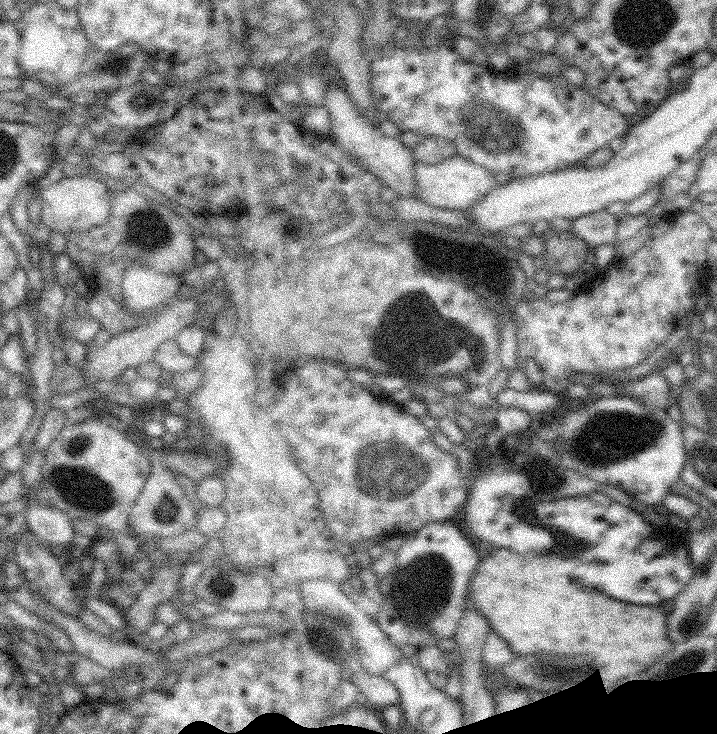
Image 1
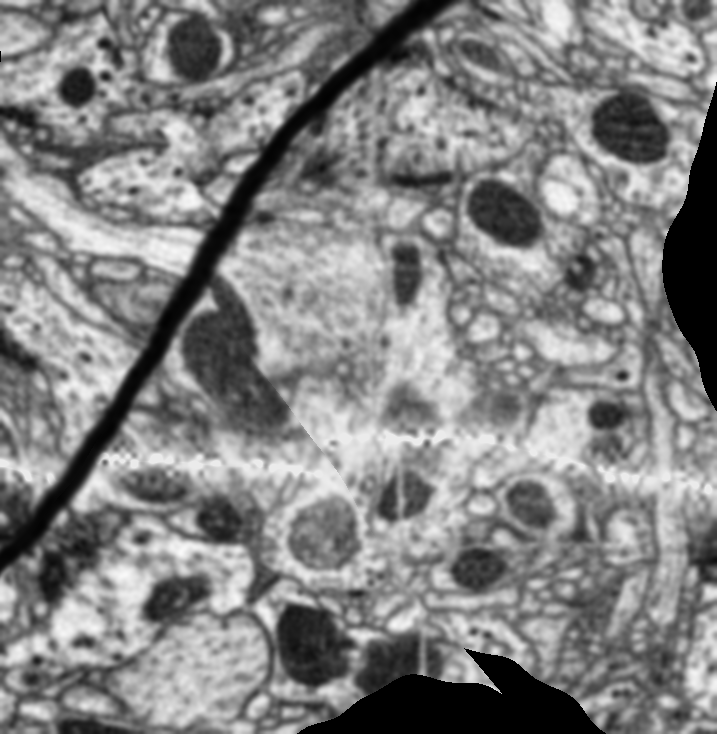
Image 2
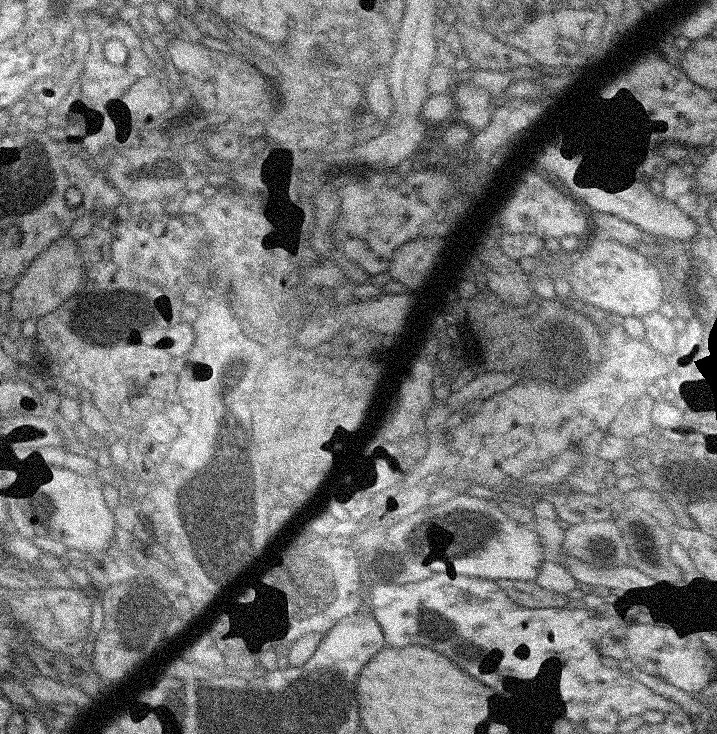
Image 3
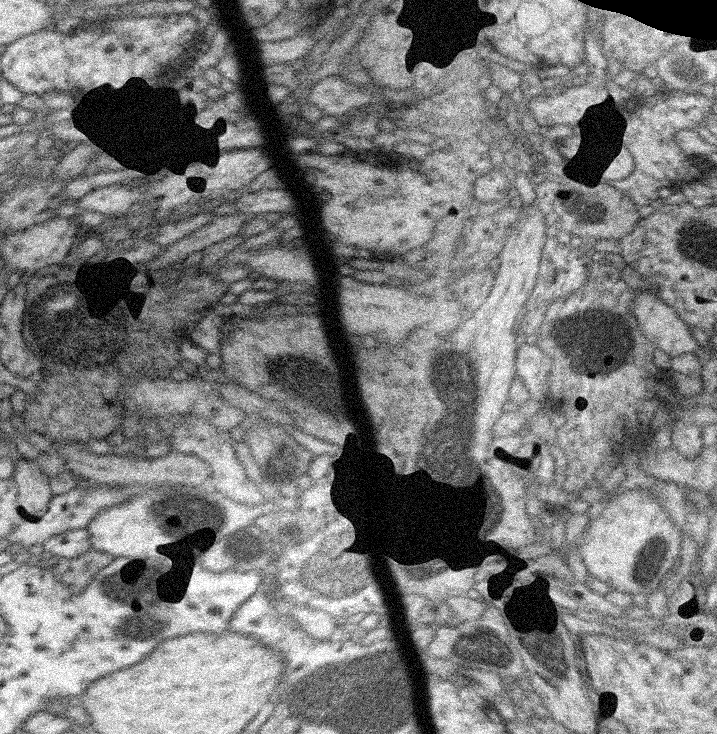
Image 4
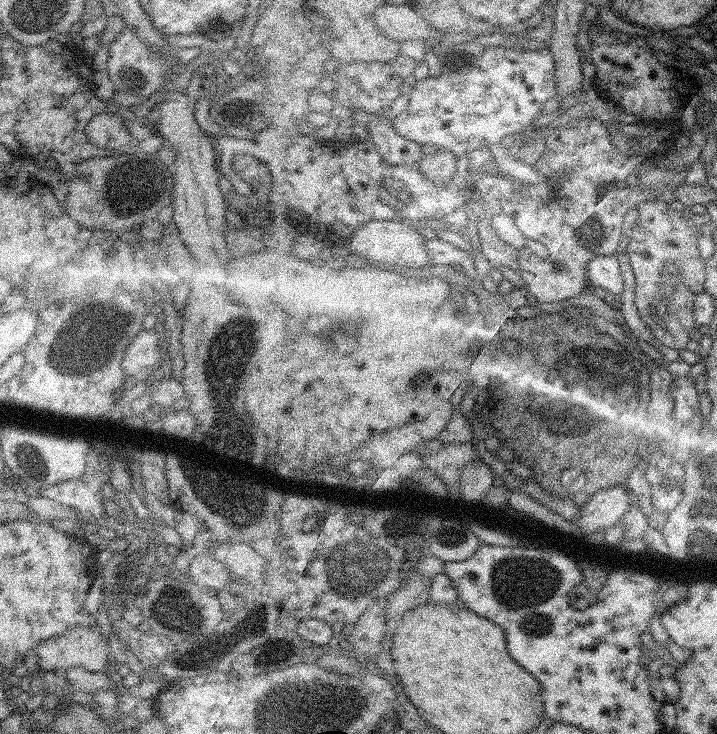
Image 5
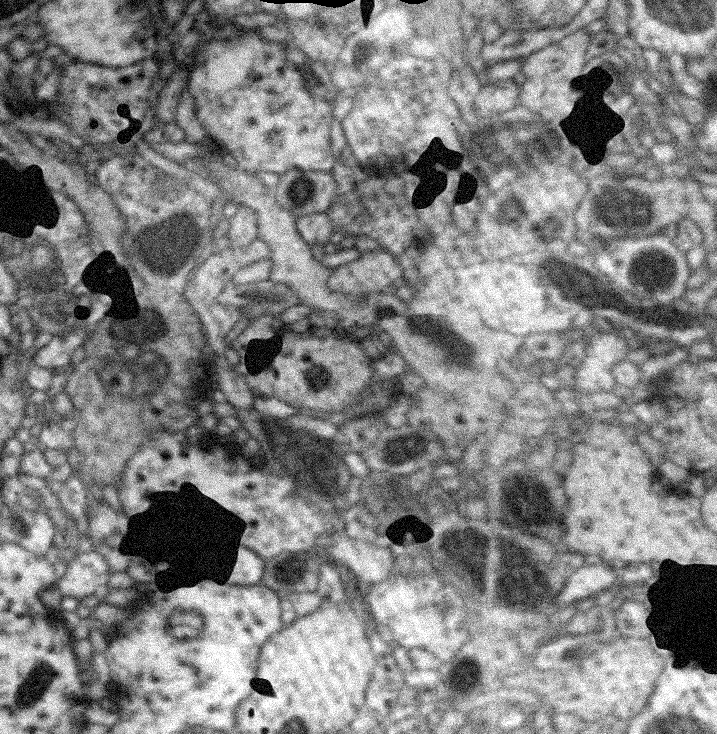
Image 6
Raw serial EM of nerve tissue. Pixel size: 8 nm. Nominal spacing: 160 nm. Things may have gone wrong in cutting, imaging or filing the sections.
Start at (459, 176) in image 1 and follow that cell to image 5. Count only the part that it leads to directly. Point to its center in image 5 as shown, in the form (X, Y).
(392, 242)

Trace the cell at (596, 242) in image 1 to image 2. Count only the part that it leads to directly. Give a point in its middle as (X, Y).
(118, 271)

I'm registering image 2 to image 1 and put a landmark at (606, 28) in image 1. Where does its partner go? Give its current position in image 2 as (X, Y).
(105, 89)

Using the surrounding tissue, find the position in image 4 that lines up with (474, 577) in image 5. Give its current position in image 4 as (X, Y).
(208, 592)

